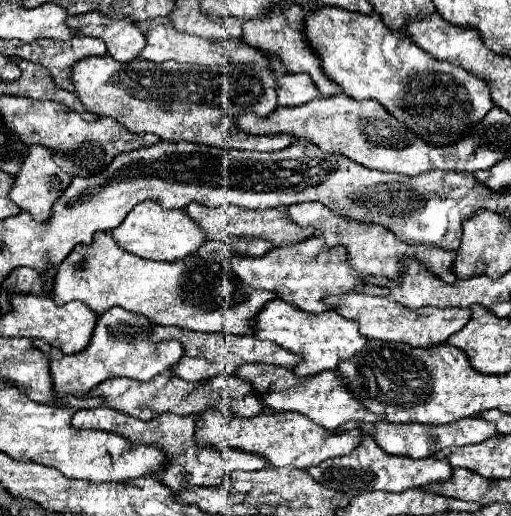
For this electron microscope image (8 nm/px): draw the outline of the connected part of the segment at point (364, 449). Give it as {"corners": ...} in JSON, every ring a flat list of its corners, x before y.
{"corners":[[363,436,361,444,347,456,329,458,321,462,319,466,313,466,307,470,315,480,319,480,323,486,331,490,345,492,347,496,357,496,361,492,369,490,385,490,385,492,403,492,407,488,427,486,429,482,443,482,451,478,451,464,447,460,437,460,435,456,423,458,423,460,411,460,409,456,387,456,383,448,371,440,371,436]]}

